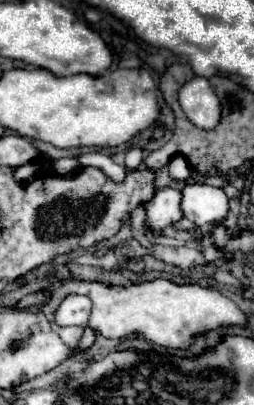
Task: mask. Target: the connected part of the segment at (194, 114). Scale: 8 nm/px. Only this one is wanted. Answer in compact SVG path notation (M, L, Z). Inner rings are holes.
M194 77L190 83L192 89L188 93L188 83L180 89L180 105L186 117L200 129L216 129L222 117L222 103L212 91L206 77Z

